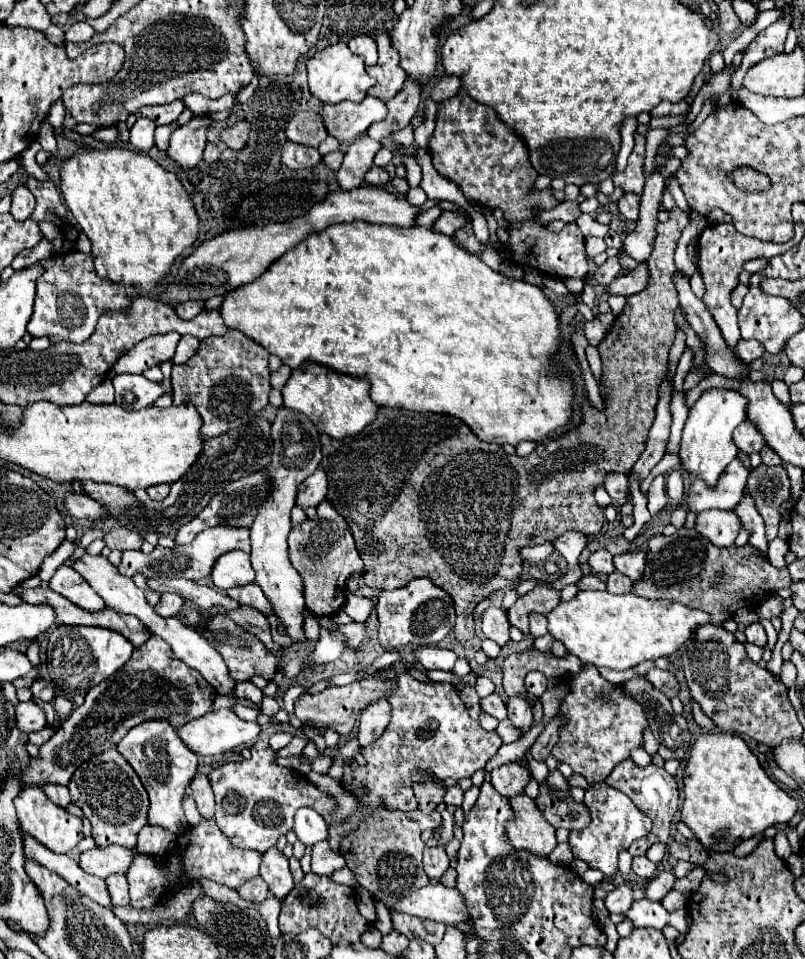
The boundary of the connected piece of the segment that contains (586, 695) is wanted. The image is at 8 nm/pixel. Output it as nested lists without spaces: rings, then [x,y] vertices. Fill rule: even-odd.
[[[582,664],[582,670],[566,680],[568,694],[558,710],[558,718],[564,720],[564,726],[552,754],[560,762],[572,766],[576,774],[582,774],[588,784],[604,782],[614,766],[628,760],[632,750],[644,746],[644,730],[648,728],[646,712],[642,704],[634,696],[626,694],[622,686],[604,680],[594,664]]]

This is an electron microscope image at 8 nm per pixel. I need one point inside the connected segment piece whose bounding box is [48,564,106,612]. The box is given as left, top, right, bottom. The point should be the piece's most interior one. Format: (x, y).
(67, 582)

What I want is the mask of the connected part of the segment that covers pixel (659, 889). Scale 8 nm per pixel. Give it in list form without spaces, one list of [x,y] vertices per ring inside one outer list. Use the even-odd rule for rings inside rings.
[[[662,870],[662,872],[658,872],[656,878],[652,878],[652,880],[648,882],[646,898],[648,898],[648,900],[662,900],[662,898],[672,890],[674,880],[676,880],[674,872],[670,872],[670,870]]]

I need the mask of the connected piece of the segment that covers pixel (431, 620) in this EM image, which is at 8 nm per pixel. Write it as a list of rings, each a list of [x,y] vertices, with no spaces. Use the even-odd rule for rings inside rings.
[[[414,578],[402,588],[380,590],[376,600],[376,612],[380,620],[378,638],[384,648],[404,648],[408,644],[436,644],[448,636],[456,620],[450,596],[426,578]]]

